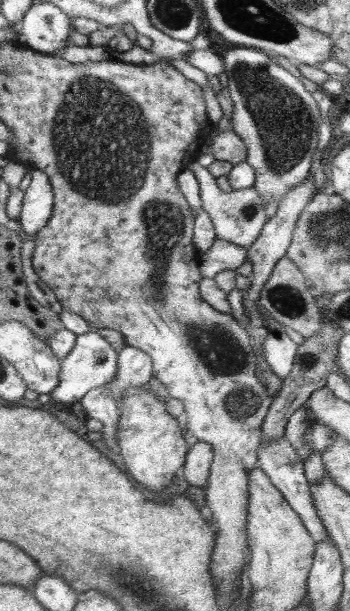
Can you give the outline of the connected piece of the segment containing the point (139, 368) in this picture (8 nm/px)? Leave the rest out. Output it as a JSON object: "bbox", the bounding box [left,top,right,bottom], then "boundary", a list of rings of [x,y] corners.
{"bbox":[106,345,153,407],"boundary":[[[126,345],[117,352],[117,373],[115,376],[116,378],[114,378],[113,382],[106,386],[110,386],[110,394],[112,394],[113,399],[120,407],[121,396],[123,396],[127,388],[144,387],[147,386],[147,383],[151,380],[153,376],[153,362],[150,355],[135,346]]]}

